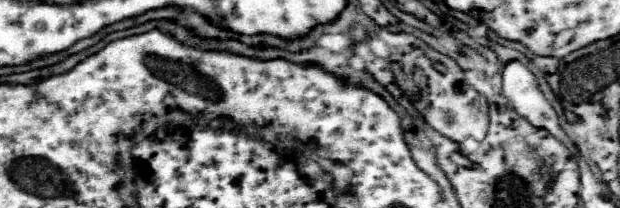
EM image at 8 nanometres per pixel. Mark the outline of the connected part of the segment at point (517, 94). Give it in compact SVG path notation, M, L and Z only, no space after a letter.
M518 60L508 62L504 66L502 78L504 78L504 96L512 102L514 110L520 112L520 116L524 116L530 124L538 128L546 128L548 132L552 132L552 136L562 140L566 146L574 148L570 138L560 128L552 104L540 92L536 76L522 62Z

